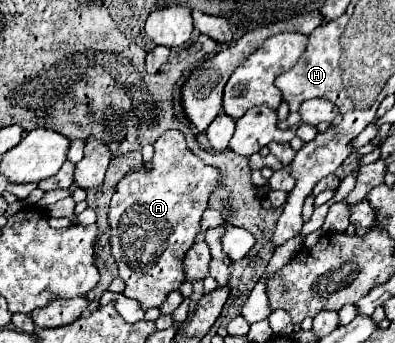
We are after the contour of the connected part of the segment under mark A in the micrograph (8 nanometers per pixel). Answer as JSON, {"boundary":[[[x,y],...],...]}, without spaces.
{"boundary":[[[166,131],[154,143],[154,157],[152,169],[146,169],[142,163],[138,169],[126,173],[114,189],[110,211],[108,211],[108,225],[110,225],[110,247],[112,255],[118,263],[120,279],[124,279],[126,289],[124,295],[138,301],[140,307],[146,311],[150,307],[158,307],[166,295],[178,289],[184,281],[182,259],[186,251],[194,245],[194,237],[200,233],[200,217],[208,207],[208,197],[218,185],[218,169],[206,165],[198,159],[188,147],[182,131]]]}

